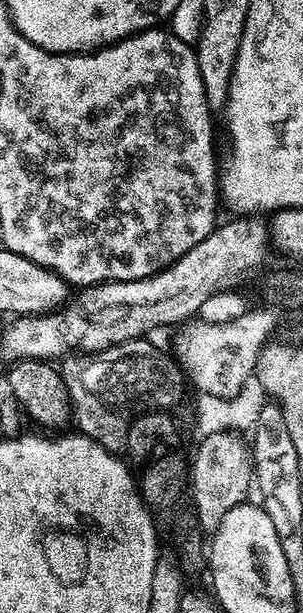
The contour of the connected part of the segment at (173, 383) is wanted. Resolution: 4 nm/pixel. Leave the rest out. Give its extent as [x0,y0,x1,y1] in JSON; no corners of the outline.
[62,345,186,452]

